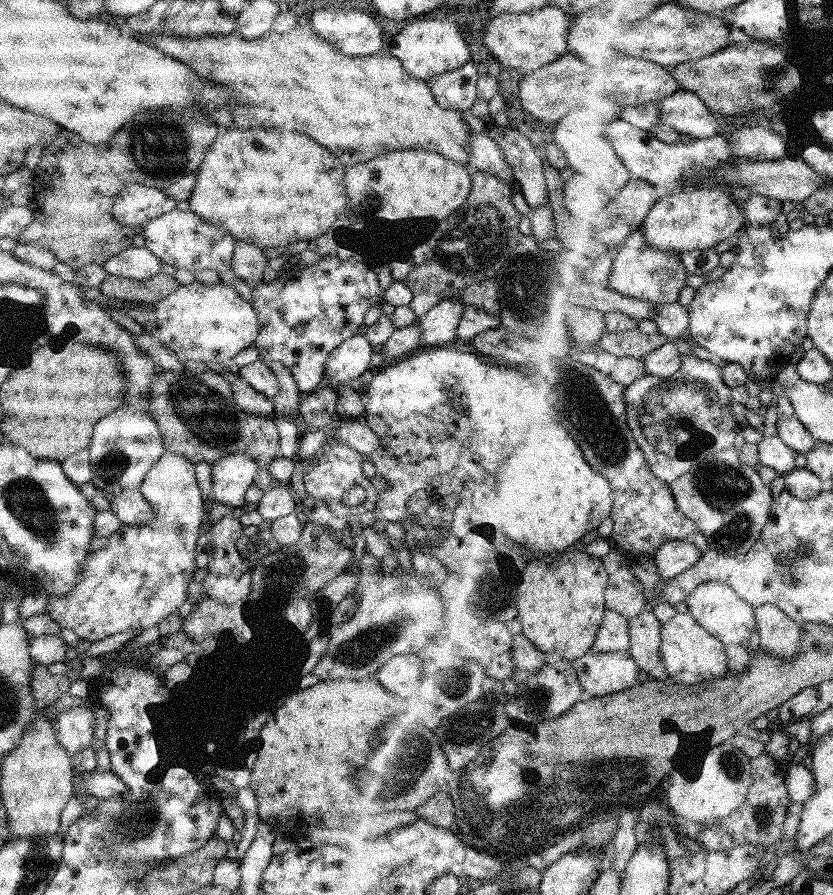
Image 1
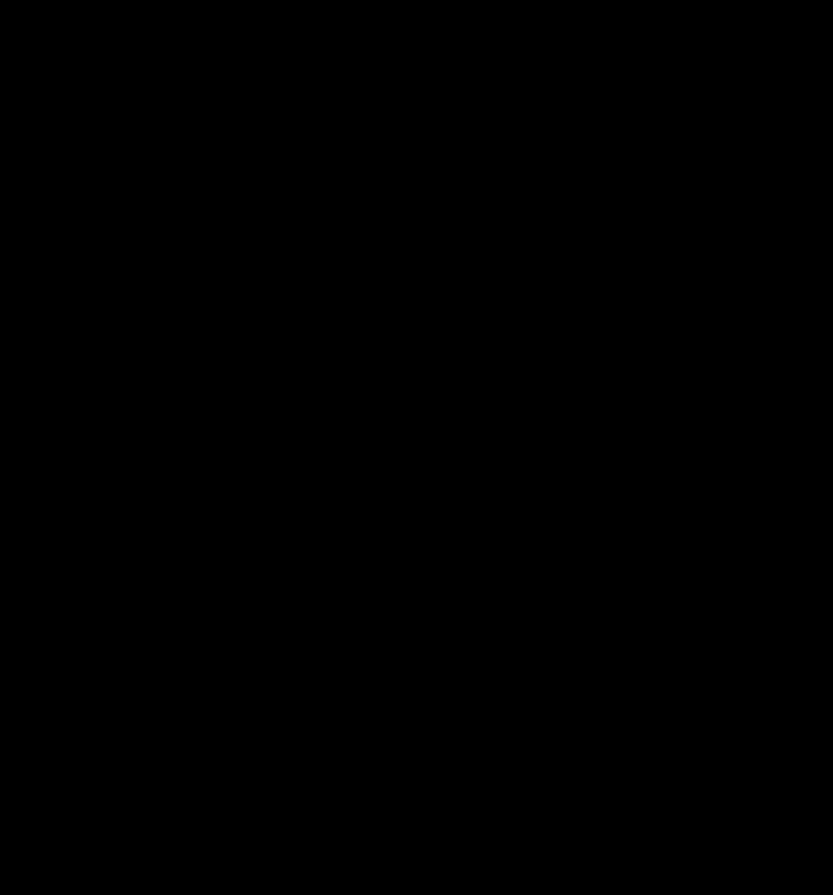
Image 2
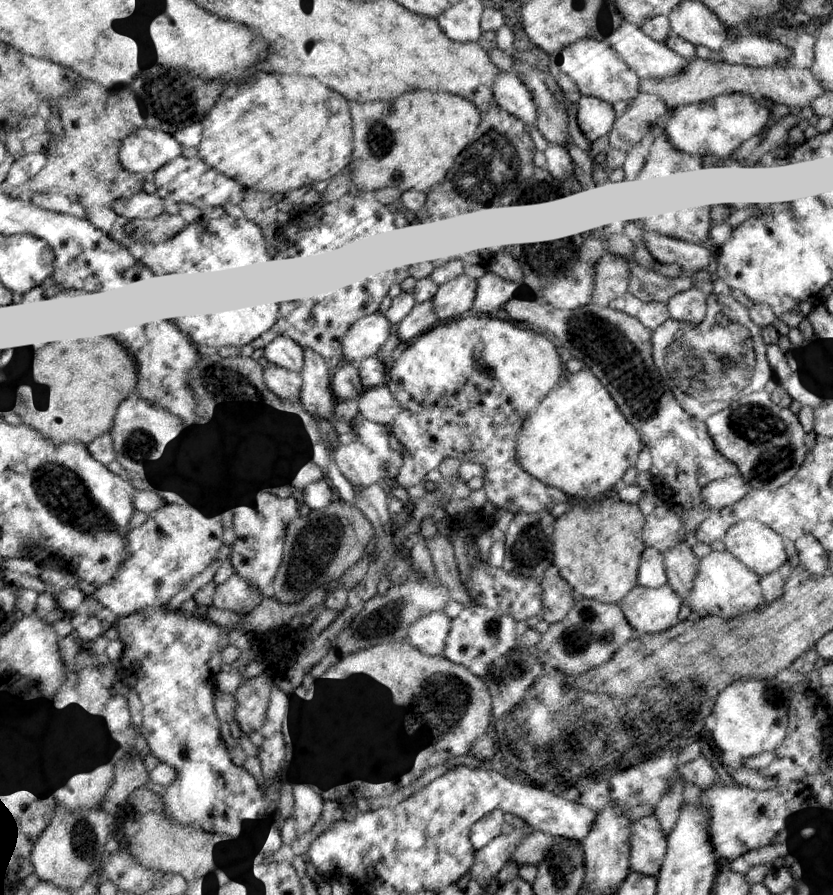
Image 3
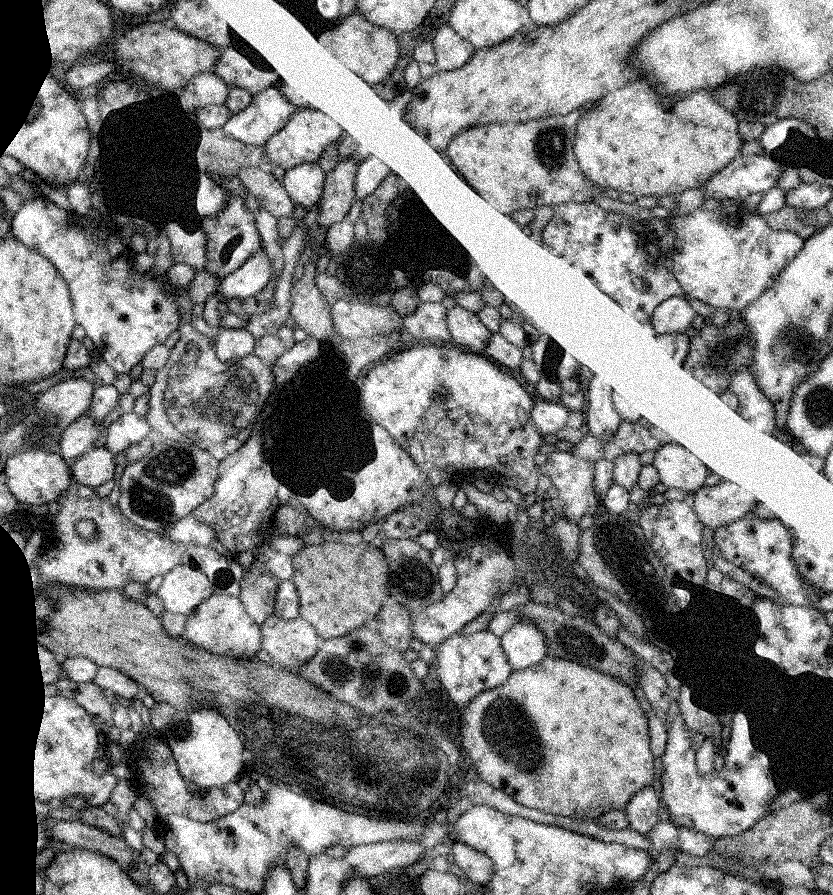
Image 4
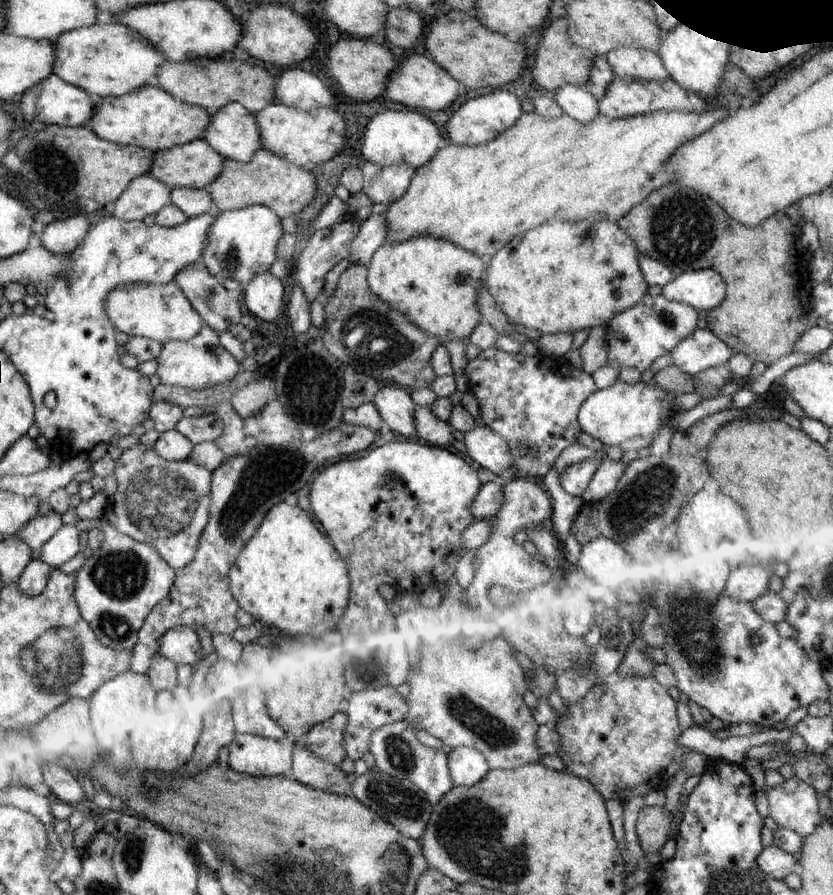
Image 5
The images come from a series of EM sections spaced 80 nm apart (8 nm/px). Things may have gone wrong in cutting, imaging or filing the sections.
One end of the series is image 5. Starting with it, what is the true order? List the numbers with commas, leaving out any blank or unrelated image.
5, 1, 3, 4

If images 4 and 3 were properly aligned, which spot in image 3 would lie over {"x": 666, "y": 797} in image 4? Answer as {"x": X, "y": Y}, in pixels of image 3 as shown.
{"x": 285, "y": 790}

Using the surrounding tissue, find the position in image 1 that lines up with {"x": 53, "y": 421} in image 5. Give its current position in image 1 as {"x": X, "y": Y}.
{"x": 785, "y": 332}

